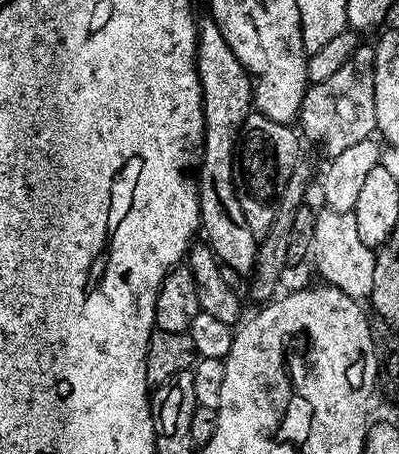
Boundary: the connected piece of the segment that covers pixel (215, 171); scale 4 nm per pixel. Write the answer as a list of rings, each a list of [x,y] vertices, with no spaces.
[[[210,17],[198,20],[199,82],[203,91],[204,144],[197,180],[199,182],[200,226],[205,241],[228,270],[245,275],[252,274],[256,266],[258,238],[255,238],[245,223],[244,212],[235,195],[232,183],[232,163],[235,158],[235,143],[244,121],[253,109],[251,77],[247,69],[233,54],[221,35],[220,28]]]

